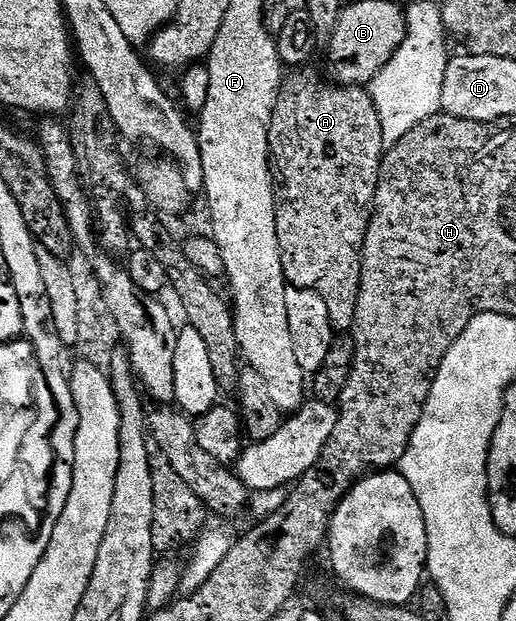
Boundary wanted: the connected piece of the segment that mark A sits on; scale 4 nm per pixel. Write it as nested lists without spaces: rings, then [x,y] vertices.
[[[307,70],[296,71],[292,76],[295,77],[292,80],[290,77],[279,89],[269,126],[273,172],[277,177],[275,221],[283,277],[290,287],[308,288],[321,294],[325,306],[329,306],[331,323],[336,329],[351,330],[355,327],[363,243],[375,207],[379,165],[385,155],[381,118],[366,87],[328,82],[322,75],[310,76]]]

